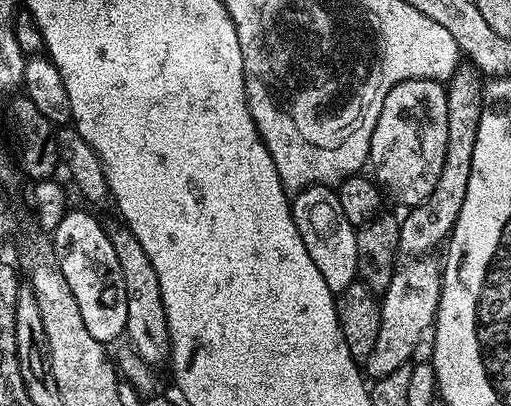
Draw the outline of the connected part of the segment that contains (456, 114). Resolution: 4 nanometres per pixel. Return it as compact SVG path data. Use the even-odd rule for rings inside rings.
M469 61L463 62L454 76L448 81L448 149L444 153L444 169L440 169L440 181L436 189L420 205L409 208L400 219L399 256L415 261L429 256L438 246L450 238L456 221L460 217L460 208L464 206L464 197L468 193L468 177L472 177L472 149L476 149L476 133L480 129L482 116L482 88L484 76Z

